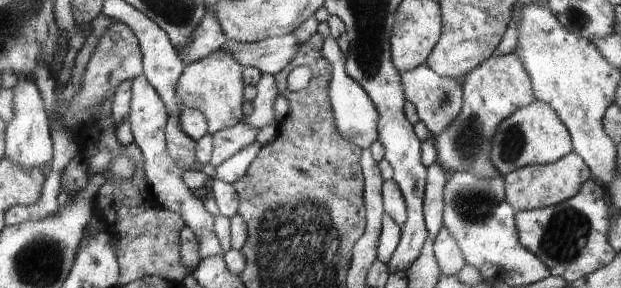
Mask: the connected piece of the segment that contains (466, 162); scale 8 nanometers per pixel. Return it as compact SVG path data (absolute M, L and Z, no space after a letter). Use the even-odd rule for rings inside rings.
M516 52L506 55L494 55L486 60L481 66L472 70L463 80L464 85L464 107L457 120L443 134L434 137L439 156L438 162L447 170L453 172L471 171L477 176L492 177L499 175L500 172L491 160L492 138L495 136L499 125L506 121L512 114L519 109L525 108L538 100L530 74L523 66L522 60Z

